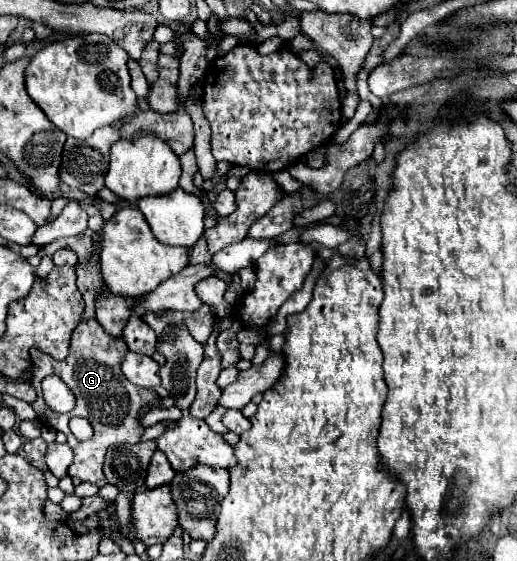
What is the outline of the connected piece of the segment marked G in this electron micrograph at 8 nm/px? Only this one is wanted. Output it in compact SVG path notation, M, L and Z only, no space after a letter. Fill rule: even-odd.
M84 319L82 323L76 325L76 329L72 333L72 343L70 343L70 355L64 361L56 361L56 365L52 365L52 357L42 353L40 349L36 349L36 347L30 349L30 359L36 367L34 369L34 389L38 391L38 399L32 403L32 407L38 415L38 419L46 427L52 427L56 431L66 433L68 445L74 451L74 461L68 469L68 475L78 477L82 481L88 481L96 487L106 485L102 465L104 465L104 455L106 455L108 447L114 443L138 443L140 435L142 435L142 427L140 427L136 415L144 405L148 405L150 401L154 401L158 397L156 393L150 393L150 391L146 393L144 389L132 385L122 375L120 361L126 351L128 351L128 347L124 345L124 339L106 333L96 319ZM50 373L58 375L76 397L76 407L68 413L68 417L86 417L92 423L94 437L90 441L74 439L74 435L68 429L68 421L62 421L64 415L54 413L44 403L44 397L40 393L40 383Z

